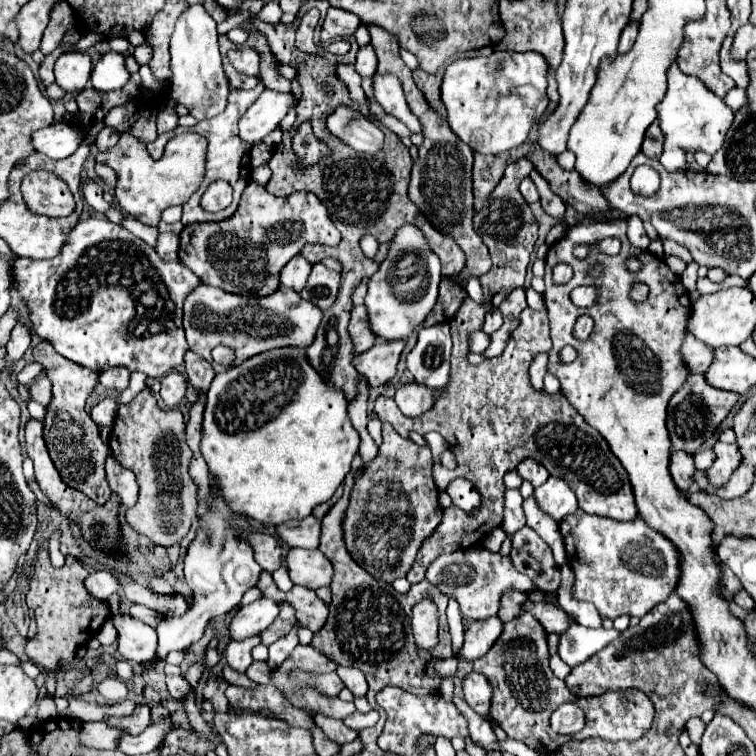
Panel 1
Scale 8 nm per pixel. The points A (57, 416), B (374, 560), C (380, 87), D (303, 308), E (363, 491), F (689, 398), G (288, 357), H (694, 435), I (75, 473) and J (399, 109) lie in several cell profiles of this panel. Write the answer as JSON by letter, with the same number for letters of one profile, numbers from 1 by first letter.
{"A":1,"B":2,"C":3,"D":4,"E":2,"F":5,"G":6,"H":5,"I":1,"J":3}

